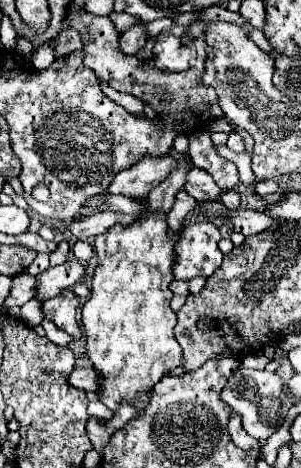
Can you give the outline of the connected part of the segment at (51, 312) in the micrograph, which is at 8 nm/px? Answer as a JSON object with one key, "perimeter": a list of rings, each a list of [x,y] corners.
{"perimeter":[[[63,290],[55,298],[43,302],[43,314],[55,326],[65,330],[71,338],[81,338],[81,328],[77,324],[77,308],[79,300],[73,290]]]}

